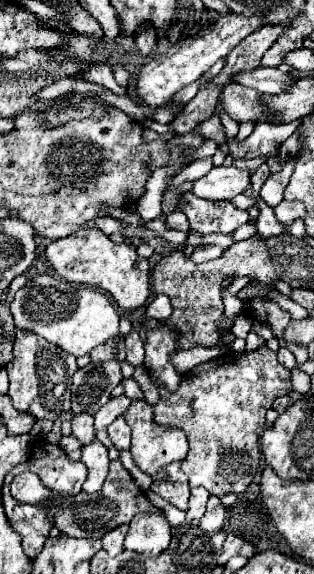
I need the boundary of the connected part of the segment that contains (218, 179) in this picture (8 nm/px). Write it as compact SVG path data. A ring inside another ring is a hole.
M214 166L206 176L192 182L192 194L204 200L232 200L250 184L250 172L234 166Z

